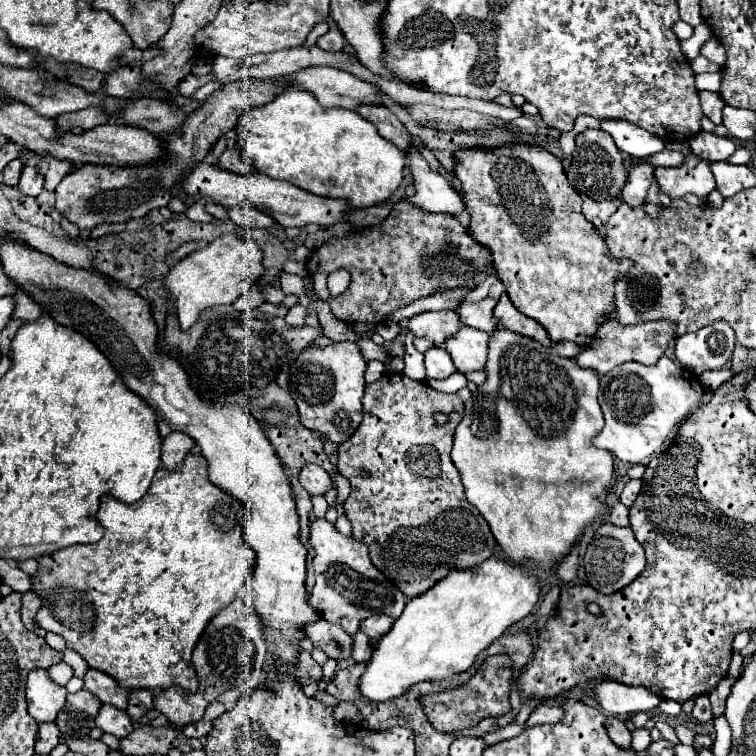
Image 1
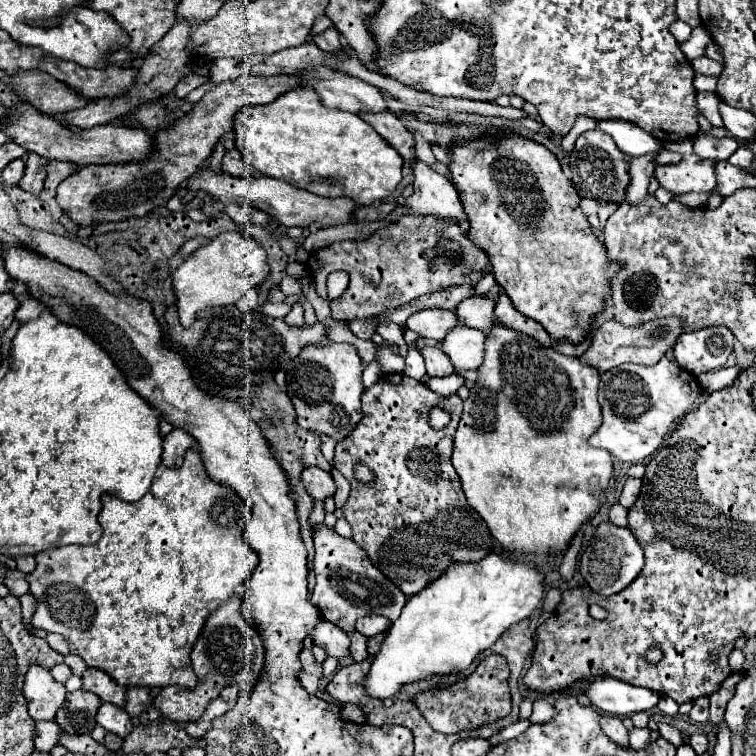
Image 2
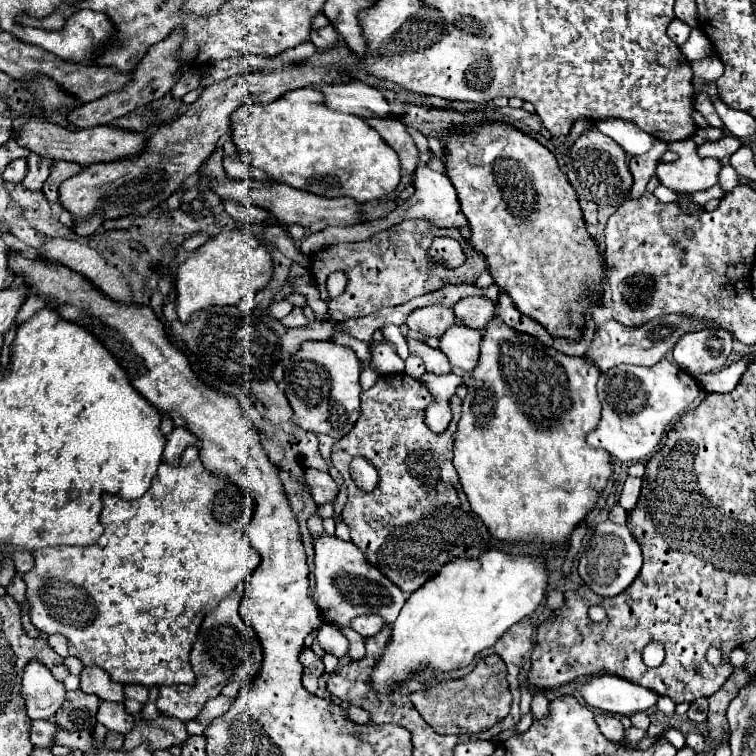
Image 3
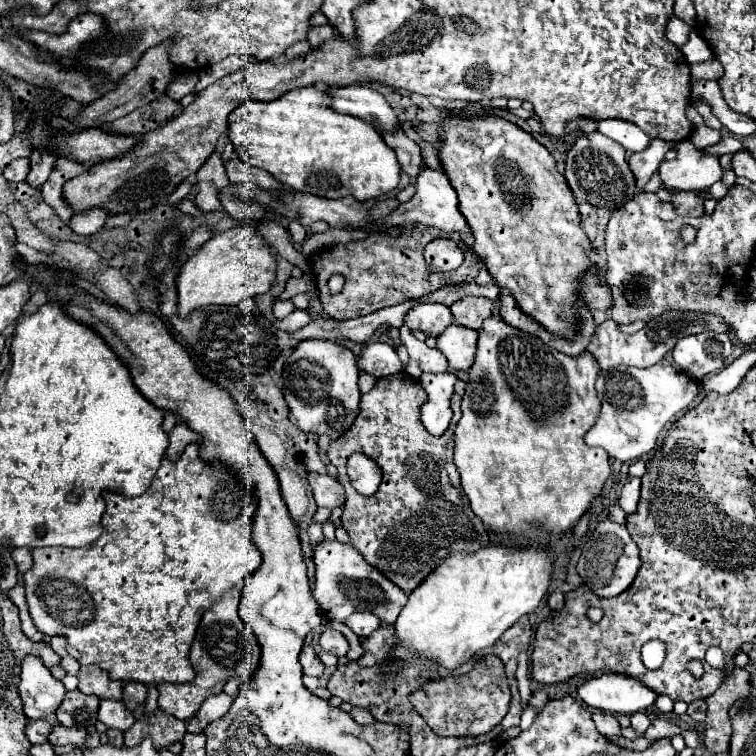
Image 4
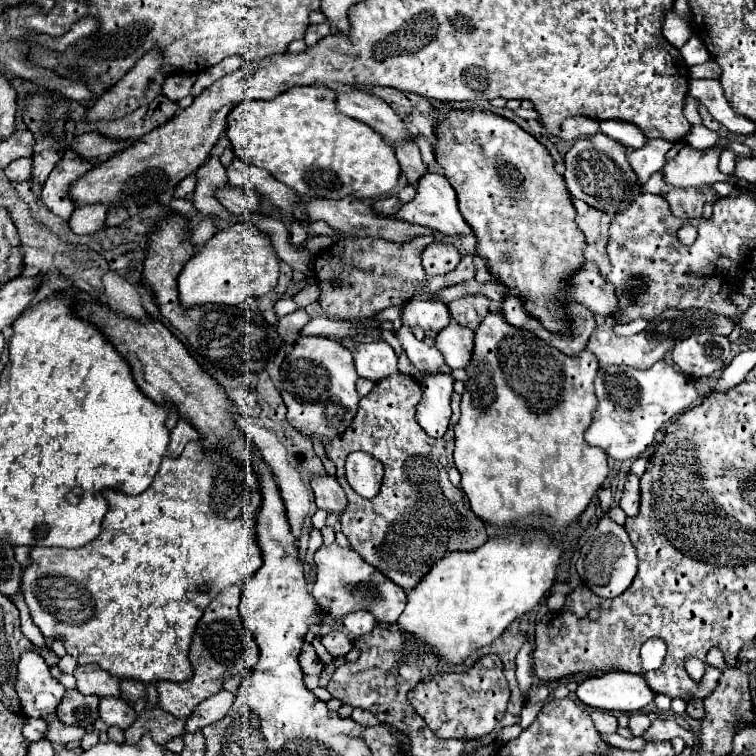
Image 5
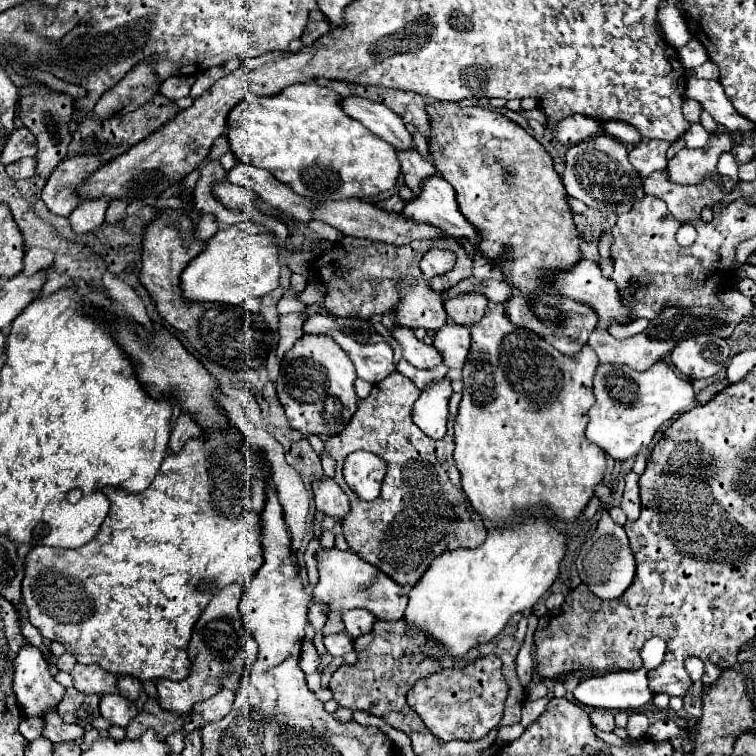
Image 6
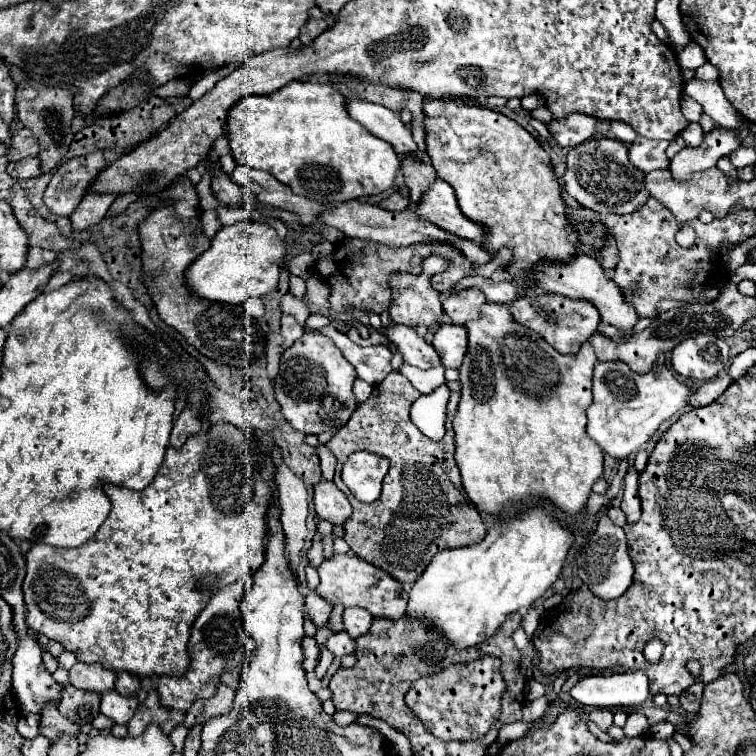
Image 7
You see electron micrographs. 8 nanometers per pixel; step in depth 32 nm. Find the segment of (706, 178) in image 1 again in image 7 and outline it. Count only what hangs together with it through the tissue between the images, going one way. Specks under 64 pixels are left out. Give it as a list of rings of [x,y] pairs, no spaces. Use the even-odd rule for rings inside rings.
[[[714,128],[710,132],[704,132],[702,146],[684,148],[678,152],[670,162],[670,172],[678,180],[688,180],[688,176],[692,176],[694,172],[714,168],[720,158],[730,156],[738,146],[740,146],[738,130]]]

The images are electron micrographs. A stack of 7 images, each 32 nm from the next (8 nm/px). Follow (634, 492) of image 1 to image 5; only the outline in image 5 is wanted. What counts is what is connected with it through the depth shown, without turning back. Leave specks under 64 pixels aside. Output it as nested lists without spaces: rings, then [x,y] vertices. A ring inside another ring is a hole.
[[[628,474],[624,492],[620,498],[620,508],[626,512],[628,518],[632,518],[638,514],[638,506],[640,506],[640,480],[638,480],[638,476]]]

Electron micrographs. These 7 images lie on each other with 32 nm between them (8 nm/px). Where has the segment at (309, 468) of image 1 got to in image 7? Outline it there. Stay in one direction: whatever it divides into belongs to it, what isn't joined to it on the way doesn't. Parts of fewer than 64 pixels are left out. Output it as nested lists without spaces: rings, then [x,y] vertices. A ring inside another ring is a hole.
[[[322,480],[314,486],[314,510],[316,516],[328,520],[334,526],[344,526],[352,514],[352,506],[334,482]]]

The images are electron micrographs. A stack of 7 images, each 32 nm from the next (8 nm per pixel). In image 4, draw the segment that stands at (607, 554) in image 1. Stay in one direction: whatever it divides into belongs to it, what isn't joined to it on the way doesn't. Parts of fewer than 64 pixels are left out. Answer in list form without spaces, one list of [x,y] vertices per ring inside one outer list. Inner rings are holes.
[[[608,518],[596,526],[592,536],[584,544],[578,566],[576,566],[584,584],[600,598],[614,598],[622,594],[636,578],[638,568],[640,568],[640,556],[626,526],[620,526]]]

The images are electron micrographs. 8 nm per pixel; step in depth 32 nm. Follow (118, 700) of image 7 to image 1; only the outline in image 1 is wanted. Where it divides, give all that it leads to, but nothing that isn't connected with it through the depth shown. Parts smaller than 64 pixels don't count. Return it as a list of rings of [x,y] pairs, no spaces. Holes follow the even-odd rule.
[[[102,704],[100,712],[96,716],[96,726],[102,728],[104,732],[108,732],[108,734],[118,736],[118,738],[124,738],[132,732],[130,716],[124,710],[108,706],[108,704]]]

